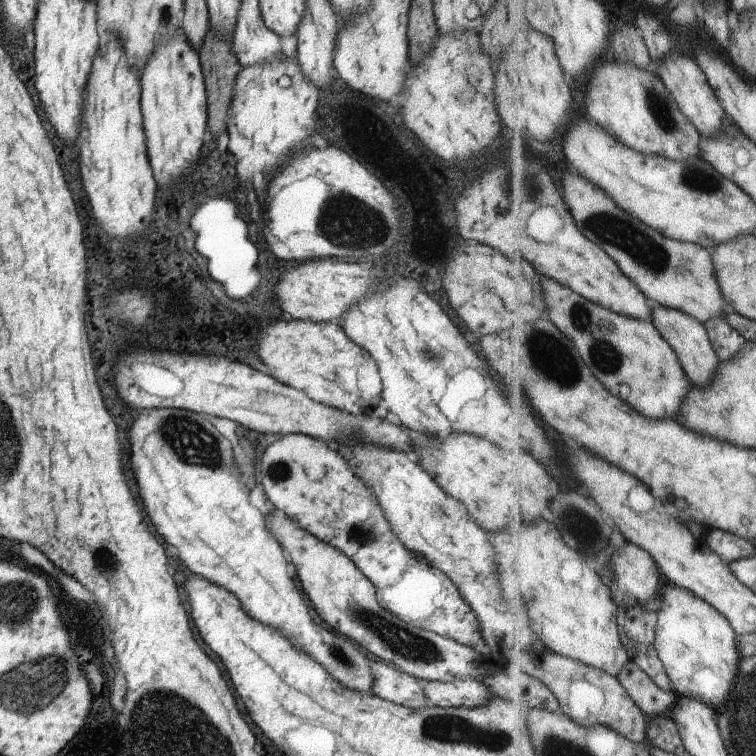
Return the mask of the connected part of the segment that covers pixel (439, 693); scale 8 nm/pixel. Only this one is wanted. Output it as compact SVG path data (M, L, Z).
M416 679L428 707L468 707L484 704L493 694L477 679L452 679L448 682Z

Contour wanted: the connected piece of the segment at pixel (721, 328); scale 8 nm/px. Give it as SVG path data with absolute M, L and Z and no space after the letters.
M724 317L710 319L709 326L713 342L724 361L738 354L747 343L748 339L741 335Z

